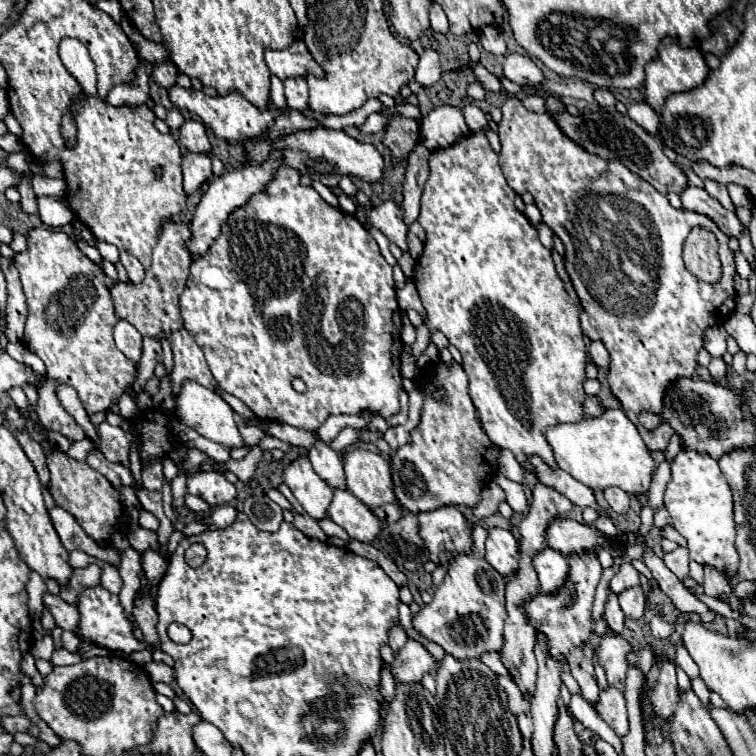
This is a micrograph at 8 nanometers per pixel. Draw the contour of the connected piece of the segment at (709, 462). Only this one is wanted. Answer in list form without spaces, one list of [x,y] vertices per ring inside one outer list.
[[[681,448],[671,466],[673,476],[665,490],[665,506],[671,514],[673,528],[687,540],[691,560],[713,566],[725,576],[737,572],[739,554],[735,550],[735,522],[733,522],[733,498],[731,488],[715,458],[705,452]]]

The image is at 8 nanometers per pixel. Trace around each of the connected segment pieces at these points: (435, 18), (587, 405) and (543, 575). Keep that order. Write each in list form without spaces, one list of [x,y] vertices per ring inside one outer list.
[[[431,4],[431,10],[429,10],[429,16],[431,16],[431,28],[439,34],[447,34],[449,32],[449,22],[447,22],[447,16],[443,12],[443,8],[439,4]]]
[[[585,396],[583,400],[583,412],[587,418],[595,418],[603,414],[603,404],[599,400],[599,396]]]
[[[545,548],[543,552],[539,552],[533,558],[533,566],[535,572],[539,576],[541,582],[541,592],[559,592],[559,588],[563,586],[563,580],[567,580],[567,572],[569,572],[569,564],[565,560],[563,554]]]

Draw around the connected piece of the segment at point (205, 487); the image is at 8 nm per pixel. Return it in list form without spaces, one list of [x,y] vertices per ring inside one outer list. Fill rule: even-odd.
[[[195,472],[187,474],[187,492],[205,500],[211,506],[227,504],[235,498],[235,486],[225,480],[225,476],[215,472]]]

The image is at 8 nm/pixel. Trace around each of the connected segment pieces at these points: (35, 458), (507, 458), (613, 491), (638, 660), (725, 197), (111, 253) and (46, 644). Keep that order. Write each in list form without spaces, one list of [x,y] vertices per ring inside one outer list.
[[[21,430],[17,432],[17,440],[19,440],[21,448],[25,450],[27,458],[33,462],[33,466],[35,466],[35,470],[37,470],[37,474],[39,474],[41,484],[47,486],[47,484],[49,484],[49,472],[47,472],[47,462],[45,462],[45,452],[43,452],[43,448],[41,448],[35,440],[31,440],[27,432],[21,432]]]
[[[501,450],[499,472],[503,476],[507,476],[509,480],[515,480],[515,482],[523,482],[523,474],[525,474],[523,468],[521,468],[521,464],[515,460],[515,456],[509,450]]]
[[[605,488],[603,494],[605,494],[609,506],[611,506],[617,514],[625,514],[625,512],[629,510],[629,500],[631,500],[631,498],[629,498],[629,494],[623,492],[621,488]]]
[[[645,646],[641,652],[631,652],[629,656],[627,656],[627,662],[629,664],[637,664],[643,672],[647,672],[649,670],[649,666],[651,666],[651,658],[653,658],[653,648],[651,646]]]
[[[705,180],[705,190],[707,190],[715,200],[719,200],[719,204],[723,204],[723,208],[735,210],[735,206],[733,206],[733,202],[731,202],[731,198],[729,198],[729,194],[727,194],[727,186],[725,186],[725,184],[719,184],[719,182],[715,182],[715,180]]]
[[[97,242],[97,248],[101,252],[101,256],[111,262],[111,264],[117,264],[119,262],[119,250],[113,246],[113,244],[107,244],[107,242]]]
[[[45,636],[41,642],[37,642],[33,646],[33,658],[45,658],[49,660],[53,654],[53,638],[51,636]]]

